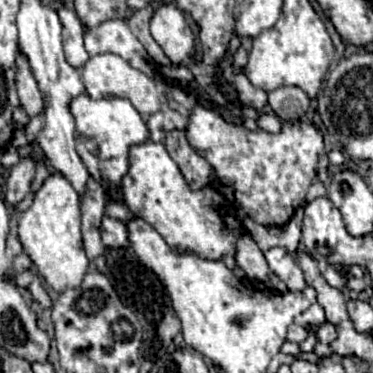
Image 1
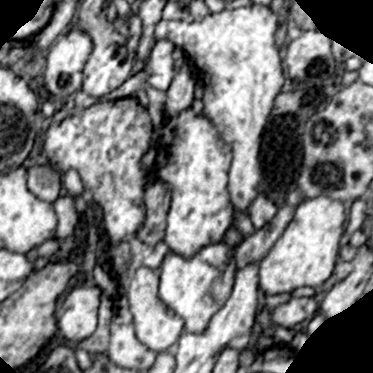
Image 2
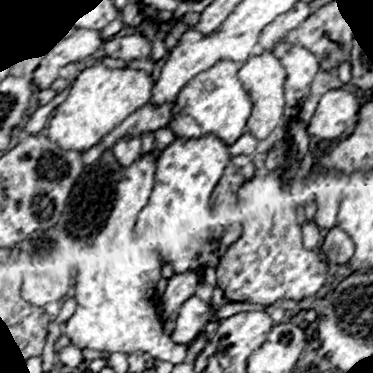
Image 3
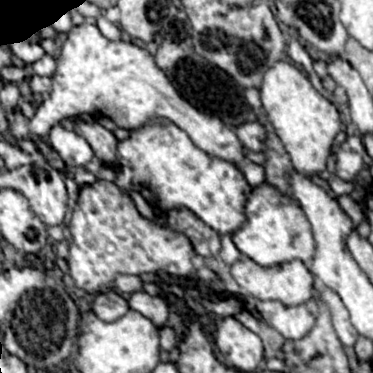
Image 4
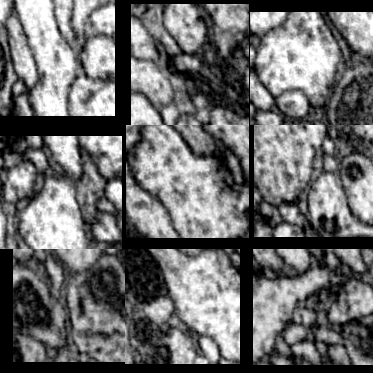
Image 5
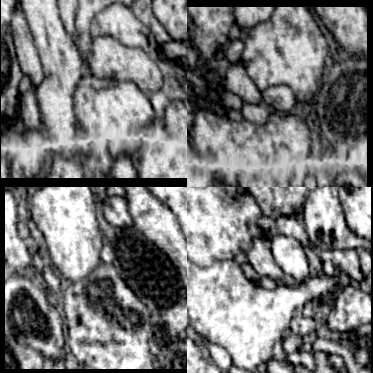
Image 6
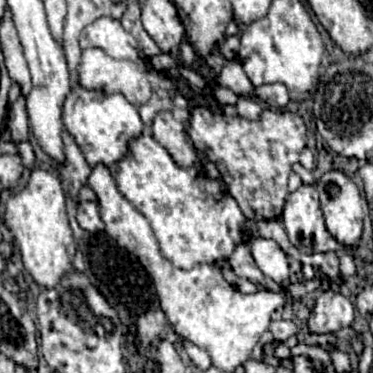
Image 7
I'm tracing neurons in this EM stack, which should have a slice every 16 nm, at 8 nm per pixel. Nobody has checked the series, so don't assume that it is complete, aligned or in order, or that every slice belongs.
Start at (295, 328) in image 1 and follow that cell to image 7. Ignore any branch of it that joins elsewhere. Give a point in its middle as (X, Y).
(283, 330)

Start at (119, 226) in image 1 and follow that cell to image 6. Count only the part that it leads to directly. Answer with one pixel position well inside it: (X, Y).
(116, 208)

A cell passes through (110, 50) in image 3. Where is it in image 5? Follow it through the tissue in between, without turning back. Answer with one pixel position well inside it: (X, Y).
(19, 184)

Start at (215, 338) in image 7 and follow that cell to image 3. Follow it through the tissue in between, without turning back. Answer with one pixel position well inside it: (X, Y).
(114, 292)

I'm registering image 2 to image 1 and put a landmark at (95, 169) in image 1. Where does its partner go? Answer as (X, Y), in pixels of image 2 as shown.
(229, 268)

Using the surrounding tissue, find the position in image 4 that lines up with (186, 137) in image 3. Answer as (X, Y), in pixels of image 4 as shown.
(249, 196)

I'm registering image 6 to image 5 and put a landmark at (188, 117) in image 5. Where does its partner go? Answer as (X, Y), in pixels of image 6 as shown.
(177, 104)

